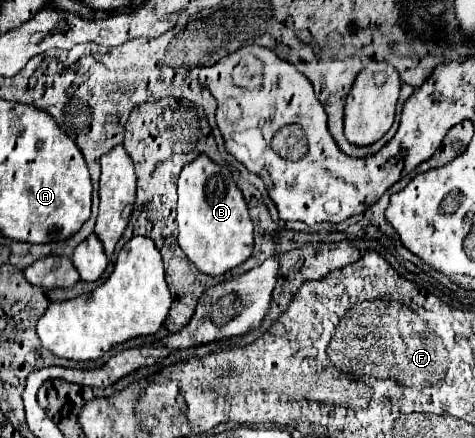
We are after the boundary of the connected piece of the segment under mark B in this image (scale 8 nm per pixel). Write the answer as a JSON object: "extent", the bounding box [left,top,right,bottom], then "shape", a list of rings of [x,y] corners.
{"extent":[178,155,254,275],"shape":[[[206,155],[196,157],[192,163],[186,163],[178,177],[178,243],[186,257],[206,275],[222,275],[228,269],[244,263],[254,245],[252,237],[252,221],[248,217],[248,205],[242,197],[242,191],[236,187],[232,173],[216,163],[212,163]]]}

